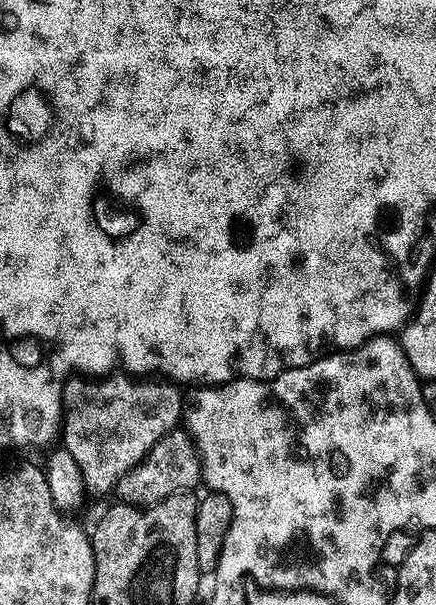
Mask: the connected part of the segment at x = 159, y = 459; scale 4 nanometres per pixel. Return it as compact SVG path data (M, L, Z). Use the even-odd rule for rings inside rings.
M175 428L169 434L165 434L145 456L130 469L127 474L121 474L116 487L117 501L122 504L129 504L139 508L152 506L154 503L164 500L173 494L185 494L193 491L194 485L199 485L202 476L202 462L198 459L198 449L194 447L194 442L186 433L185 429Z

